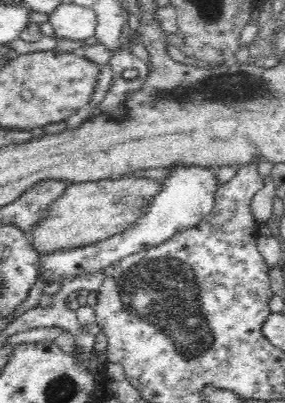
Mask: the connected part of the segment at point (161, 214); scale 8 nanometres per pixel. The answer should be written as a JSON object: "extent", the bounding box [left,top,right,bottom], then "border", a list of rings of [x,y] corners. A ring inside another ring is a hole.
{"extent":[38,164,219,283],"border":[[[177,164],[177,166],[171,167],[169,178],[165,178],[161,193],[151,200],[149,209],[143,218],[139,218],[127,230],[95,244],[38,254],[38,278],[46,278],[48,282],[52,283],[62,282],[71,276],[85,276],[91,272],[99,272],[99,270],[105,270],[108,266],[119,262],[122,258],[169,240],[175,234],[179,234],[181,230],[190,229],[214,209],[215,194],[219,190],[216,173],[215,168],[207,166]]]}

